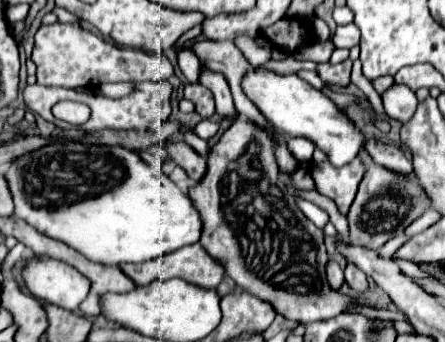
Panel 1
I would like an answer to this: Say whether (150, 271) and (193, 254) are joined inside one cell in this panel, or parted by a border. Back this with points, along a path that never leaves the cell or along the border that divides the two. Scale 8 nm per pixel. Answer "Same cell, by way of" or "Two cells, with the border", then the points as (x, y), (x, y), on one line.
Same cell, by way of (157, 269), (169, 262)

